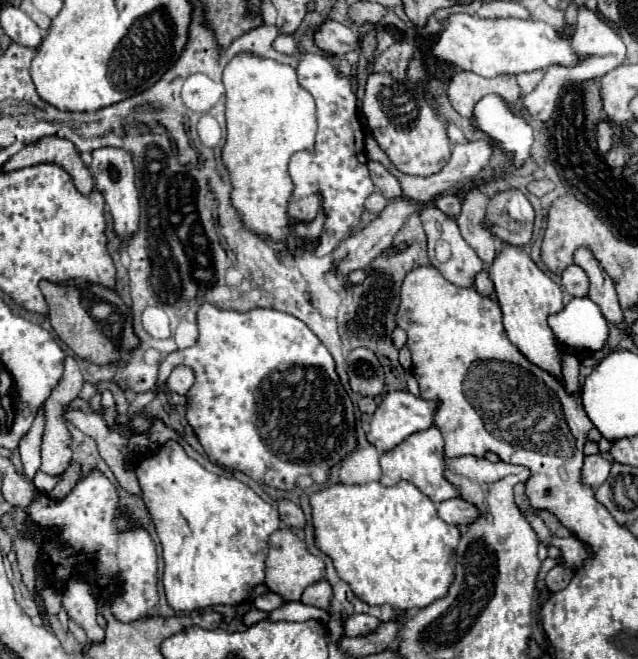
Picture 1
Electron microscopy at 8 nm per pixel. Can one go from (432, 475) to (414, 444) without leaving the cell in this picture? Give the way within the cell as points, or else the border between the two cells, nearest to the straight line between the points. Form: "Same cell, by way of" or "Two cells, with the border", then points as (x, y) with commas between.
Same cell, by way of (422, 459)

